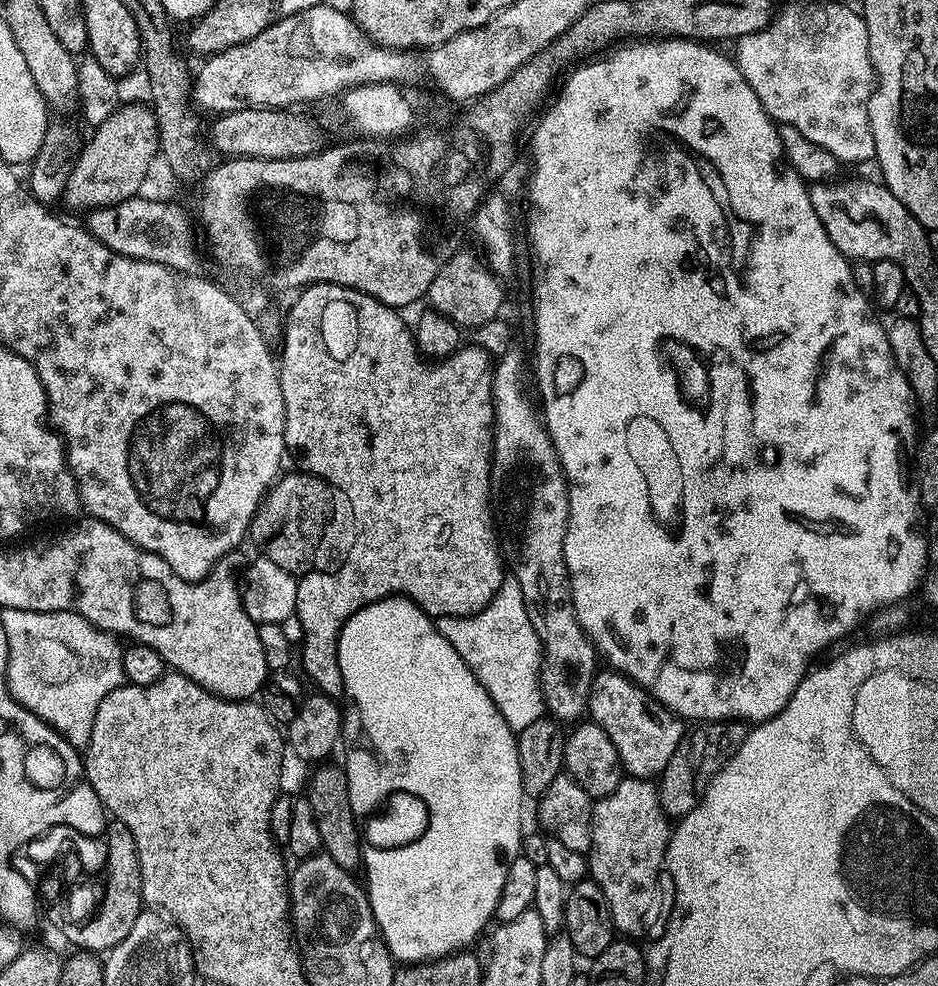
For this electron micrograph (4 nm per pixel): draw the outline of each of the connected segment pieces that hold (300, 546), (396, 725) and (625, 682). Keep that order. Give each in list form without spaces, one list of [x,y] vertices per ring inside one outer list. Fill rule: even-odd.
[[[303,470],[295,471],[289,476],[281,475],[268,489],[252,519],[250,536],[264,544],[263,555],[274,562],[274,566],[282,566],[282,570],[293,574],[303,574],[313,571],[315,564],[312,563],[332,512],[334,492],[326,481]]]
[[[403,595],[387,596],[384,600],[367,604],[345,622],[338,638],[338,666],[342,670],[339,683],[352,703],[346,708],[346,716],[351,728],[353,724],[352,749],[345,754],[342,767],[348,776],[350,806],[356,809],[356,822],[360,829],[360,855],[368,901],[384,945],[396,962],[422,962],[467,949],[488,928],[488,919],[491,921],[495,917],[502,886],[506,886],[506,874],[516,857],[521,855],[520,827],[524,824],[526,797],[518,762],[517,733],[513,732],[506,718],[502,718],[498,706],[494,706],[490,694],[480,685],[470,666],[466,666],[458,650],[454,650],[454,646],[450,646],[450,642],[446,642],[446,638],[442,638],[442,634],[436,630],[433,617]],[[408,808],[412,808],[416,814],[416,820],[408,820],[408,824],[400,828],[408,840],[404,840],[404,836],[396,836],[396,840],[372,840],[372,836],[368,836],[367,828],[372,828],[372,820],[384,820],[384,816],[396,816],[396,812],[408,812]]]
[[[615,670],[597,671],[590,686],[586,712],[591,723],[602,726],[602,730],[610,734],[614,750],[618,750],[621,769],[637,780],[659,777],[686,731],[685,721],[681,717]]]

